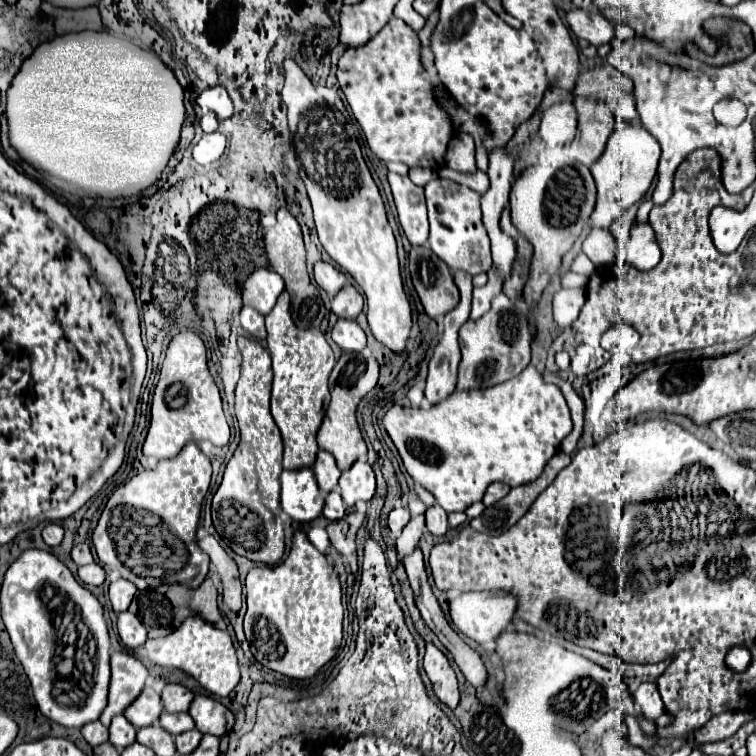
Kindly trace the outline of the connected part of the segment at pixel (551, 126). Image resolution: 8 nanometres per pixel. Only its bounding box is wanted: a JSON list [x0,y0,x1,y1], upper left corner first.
[540,102,578,144]

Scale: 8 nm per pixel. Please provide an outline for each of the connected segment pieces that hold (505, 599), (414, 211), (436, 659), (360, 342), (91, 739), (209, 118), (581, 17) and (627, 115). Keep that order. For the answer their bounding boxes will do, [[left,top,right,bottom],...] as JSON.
[[450,590,516,644],[388,174,428,246],[424,644,458,710],[332,320,366,352],[82,720,108,746],[198,112,218,134],[566,8,614,46],[616,94,638,122]]

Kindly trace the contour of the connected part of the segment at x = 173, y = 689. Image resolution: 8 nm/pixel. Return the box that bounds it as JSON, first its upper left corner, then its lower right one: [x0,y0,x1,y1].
[162,684,194,712]

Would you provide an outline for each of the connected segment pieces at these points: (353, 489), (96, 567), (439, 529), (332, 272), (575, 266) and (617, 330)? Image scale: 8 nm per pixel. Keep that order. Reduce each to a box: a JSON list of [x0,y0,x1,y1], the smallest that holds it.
[[338,460,376,508],[78,564,106,586],[426,506,448,536],[314,262,346,298],[570,254,592,274],[602,322,640,354]]

